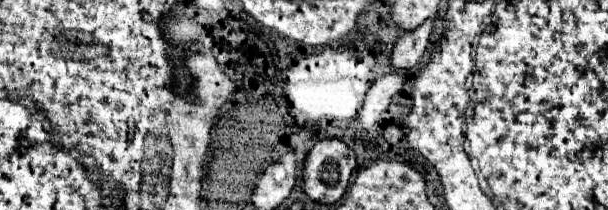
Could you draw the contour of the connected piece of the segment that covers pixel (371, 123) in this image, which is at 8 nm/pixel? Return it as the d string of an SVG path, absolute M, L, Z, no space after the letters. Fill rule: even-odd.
M389 73L389 75L379 77L371 85L371 89L365 95L365 103L359 111L359 123L365 131L373 129L377 125L379 115L389 107L391 99L397 93L403 93L405 81L407 81L407 77L403 73Z

